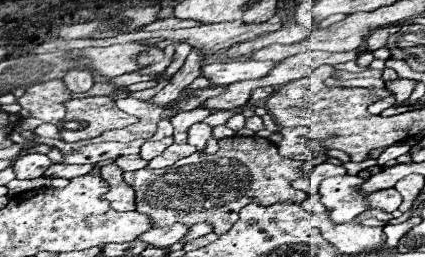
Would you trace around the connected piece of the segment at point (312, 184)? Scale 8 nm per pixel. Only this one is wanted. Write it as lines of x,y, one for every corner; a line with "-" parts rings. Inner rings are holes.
325,162
325,164
315,166
313,172
309,174
309,188
307,188
307,192
309,192
309,190
311,190
311,192
317,190
323,178
329,178
329,176
343,176
345,172
347,172
347,170
345,170
343,166
335,166
335,164
331,164
331,162

